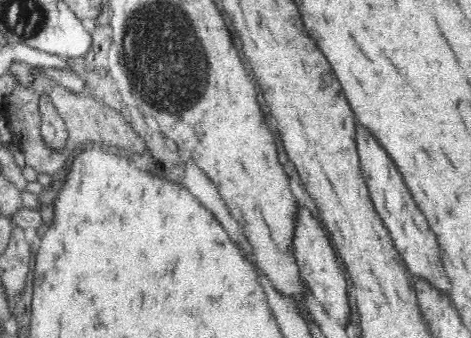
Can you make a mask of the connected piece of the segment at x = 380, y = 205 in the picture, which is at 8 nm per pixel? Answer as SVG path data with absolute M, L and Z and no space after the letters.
M362 125L356 127L356 145L361 170L367 183L373 206L376 212L380 214L383 225L386 226L396 249L402 256L402 261L406 262L412 276L415 278L428 277L428 281L433 286L438 285L440 290L446 291L448 297L451 297L451 292L448 293L450 285L448 285L446 271L440 265L440 249L438 249L436 237L430 231L424 215L416 207L408 187L404 185L404 179L402 179L400 171L396 169L396 165L392 163L388 153L380 147L380 143L372 137L372 133L366 127L362 127Z

